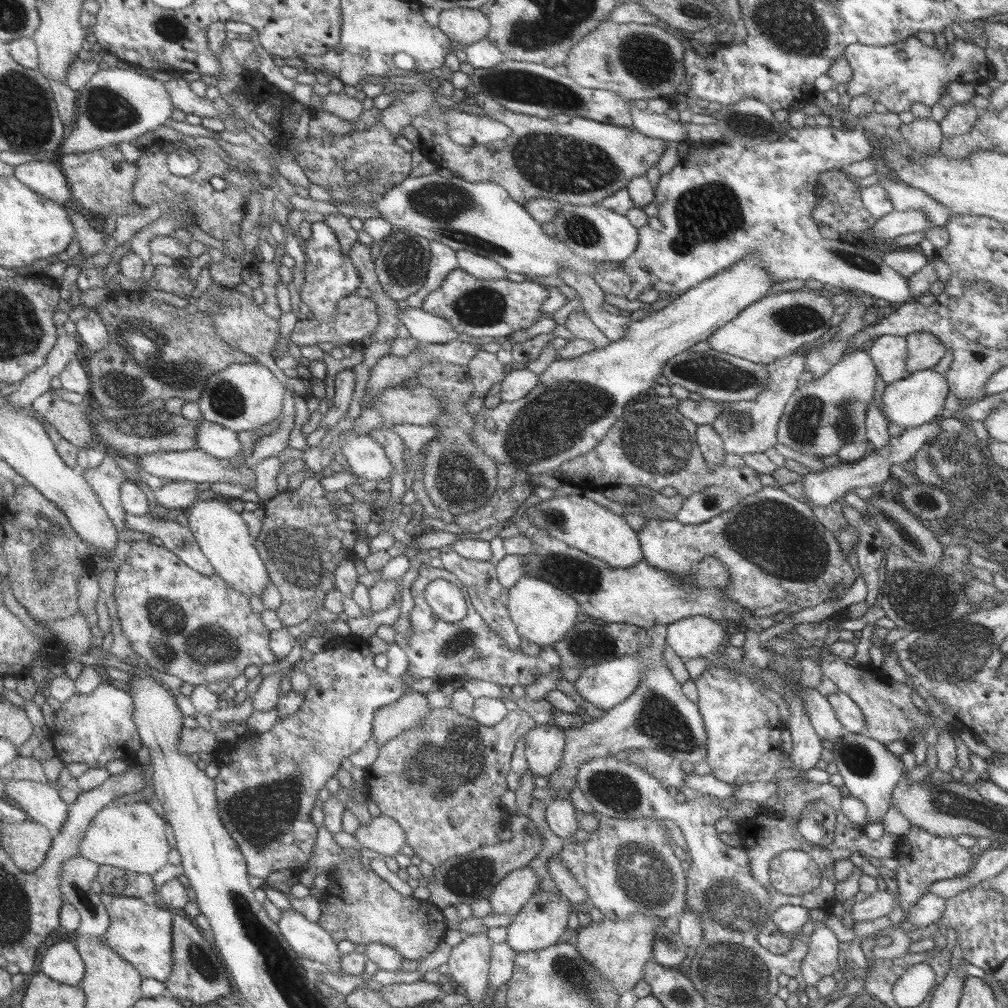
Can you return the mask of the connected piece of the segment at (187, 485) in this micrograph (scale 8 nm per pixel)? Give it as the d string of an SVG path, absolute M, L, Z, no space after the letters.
M173 481L156 490L159 504L177 512L181 509L187 511L198 501L198 493L202 486L197 482Z

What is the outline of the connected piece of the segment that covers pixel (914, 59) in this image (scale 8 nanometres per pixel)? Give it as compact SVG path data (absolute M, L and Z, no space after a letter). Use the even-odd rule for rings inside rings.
M915 35L879 47L852 43L843 52L852 70L846 94L852 99L859 95L870 96L874 104L880 103L889 112L909 117L912 105L916 103L930 108L938 103L952 82L976 85L993 78L993 66L984 51L985 49L972 41L965 41L956 36L944 52L935 46L924 45ZM900 50L904 50L908 55L905 61L898 58Z

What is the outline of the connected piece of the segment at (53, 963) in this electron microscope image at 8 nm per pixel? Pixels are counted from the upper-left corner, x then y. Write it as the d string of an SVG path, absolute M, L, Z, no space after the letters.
M75 940L49 947L41 962L41 972L70 986L82 986L87 977L87 962Z

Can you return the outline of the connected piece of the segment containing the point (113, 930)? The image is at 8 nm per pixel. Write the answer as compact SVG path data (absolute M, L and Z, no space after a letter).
M102 893L100 897L112 918L108 936L102 940L132 962L145 978L166 982L175 968L175 911L138 897L108 893Z

